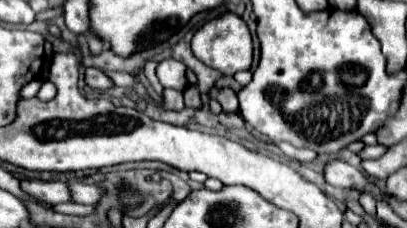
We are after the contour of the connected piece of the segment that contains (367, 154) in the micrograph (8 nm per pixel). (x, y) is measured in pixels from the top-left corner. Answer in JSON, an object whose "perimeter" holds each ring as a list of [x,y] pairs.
{"perimeter":[[[366,145],[363,146],[363,150],[361,152],[357,152],[363,160],[367,159],[376,159],[383,156],[383,152],[385,152],[387,148],[383,148],[383,145]]]}

